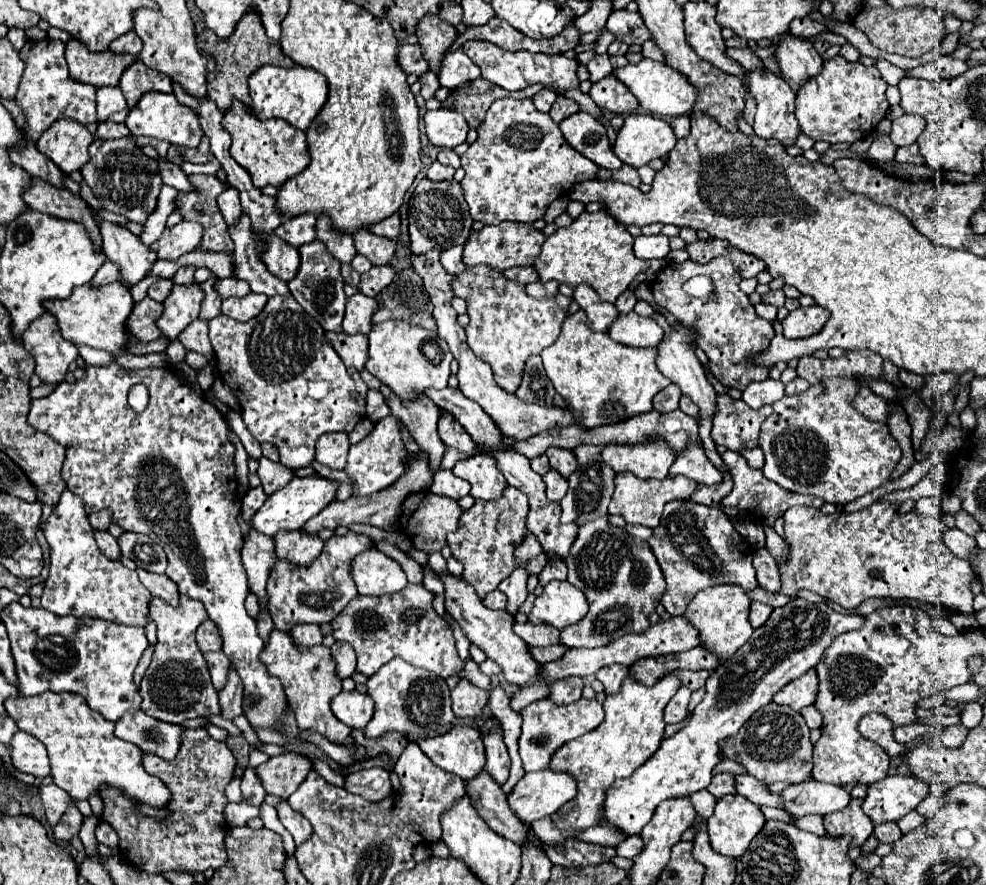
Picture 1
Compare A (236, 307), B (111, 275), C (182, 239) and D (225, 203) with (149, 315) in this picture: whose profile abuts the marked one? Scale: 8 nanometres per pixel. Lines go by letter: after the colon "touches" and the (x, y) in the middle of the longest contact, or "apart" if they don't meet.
A: apart
B: apart
C: apart
D: apart

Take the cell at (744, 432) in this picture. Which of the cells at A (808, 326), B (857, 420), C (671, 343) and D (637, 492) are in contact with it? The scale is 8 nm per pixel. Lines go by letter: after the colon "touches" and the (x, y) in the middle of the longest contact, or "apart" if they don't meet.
A: apart
B: touches (761, 425)
C: touches (717, 407)
D: apart

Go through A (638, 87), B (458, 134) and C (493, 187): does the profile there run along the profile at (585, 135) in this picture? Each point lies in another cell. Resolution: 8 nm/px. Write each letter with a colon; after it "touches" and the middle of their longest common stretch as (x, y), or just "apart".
A: apart
B: apart
C: touches (576, 149)

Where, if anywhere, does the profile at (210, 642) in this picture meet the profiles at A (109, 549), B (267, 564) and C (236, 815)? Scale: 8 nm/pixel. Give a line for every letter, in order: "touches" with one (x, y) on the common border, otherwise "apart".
A: apart
B: apart
C: apart

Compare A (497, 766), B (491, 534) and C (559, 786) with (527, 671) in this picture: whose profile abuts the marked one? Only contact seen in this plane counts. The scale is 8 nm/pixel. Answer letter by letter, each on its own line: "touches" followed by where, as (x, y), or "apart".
A: apart
B: touches (472, 588)
C: apart

